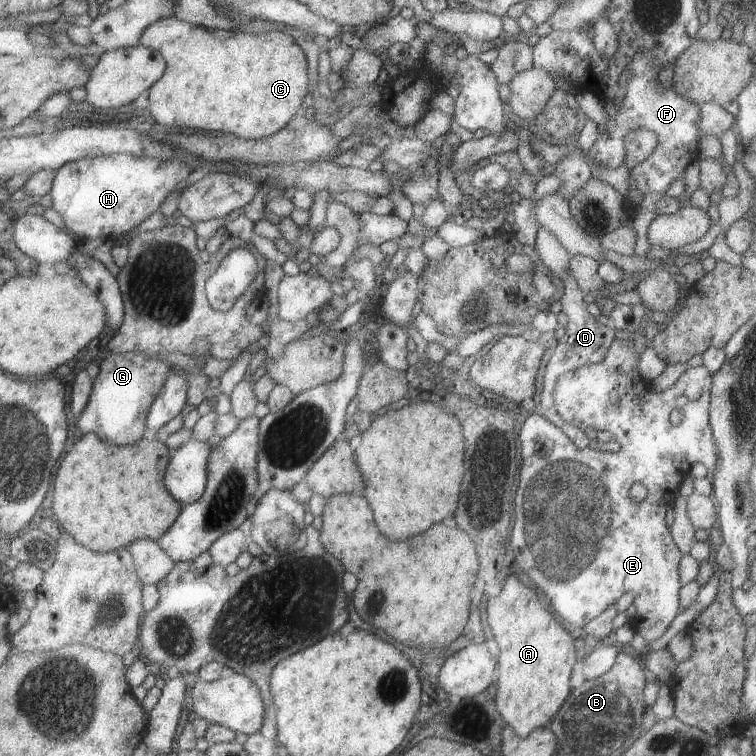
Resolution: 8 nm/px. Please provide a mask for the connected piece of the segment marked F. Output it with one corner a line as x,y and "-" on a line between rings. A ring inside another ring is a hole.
637,51
629,62
627,70
631,76
621,100
616,102
617,115
608,118
606,127
602,132
597,131
595,142
588,150
587,156
591,157
604,167
614,169
624,164
625,147
624,138
633,129
645,129
656,134
657,144
647,155
645,160
630,169
634,187
642,194
648,192
664,193
671,184
671,180
681,179
686,166
698,156
698,120
700,112
698,106
692,101
679,97
672,88
672,84
665,88
657,86
655,78
660,70
648,51

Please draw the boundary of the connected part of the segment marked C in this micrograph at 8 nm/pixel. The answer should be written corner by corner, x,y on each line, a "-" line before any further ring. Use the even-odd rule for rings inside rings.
175,15
156,20
140,38
140,44
158,50
167,61
165,74
149,90
147,116
171,129
220,130
249,140
279,132
302,112
303,98
314,90
314,77
304,48
289,34
271,31
251,34
210,29
179,20

